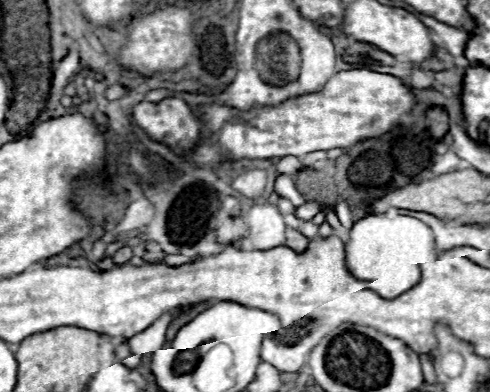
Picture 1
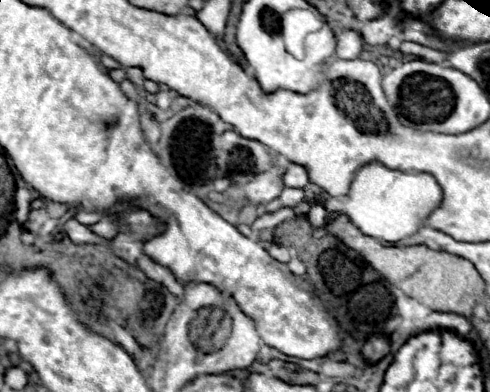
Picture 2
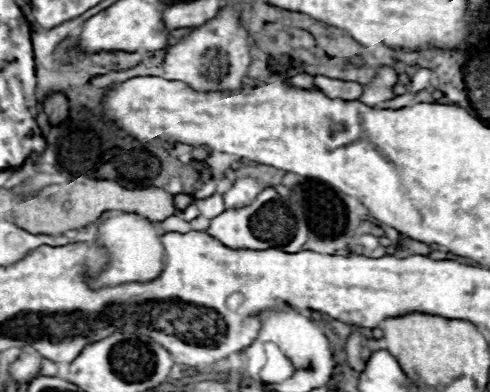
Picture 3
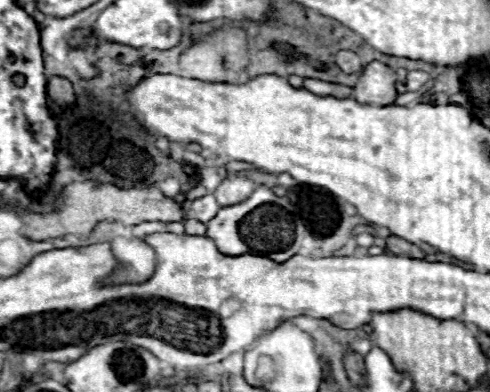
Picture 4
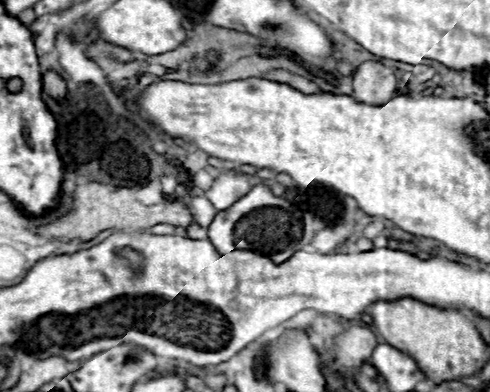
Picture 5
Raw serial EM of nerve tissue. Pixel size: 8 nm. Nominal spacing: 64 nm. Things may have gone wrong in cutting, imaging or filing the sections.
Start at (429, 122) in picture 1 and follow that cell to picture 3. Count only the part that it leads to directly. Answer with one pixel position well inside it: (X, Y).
(57, 105)

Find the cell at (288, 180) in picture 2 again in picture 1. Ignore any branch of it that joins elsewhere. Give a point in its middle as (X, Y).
(294, 240)

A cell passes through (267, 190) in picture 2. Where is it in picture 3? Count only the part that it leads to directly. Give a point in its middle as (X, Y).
(244, 190)

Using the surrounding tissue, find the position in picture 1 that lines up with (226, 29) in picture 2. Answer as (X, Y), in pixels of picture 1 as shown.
(164, 337)

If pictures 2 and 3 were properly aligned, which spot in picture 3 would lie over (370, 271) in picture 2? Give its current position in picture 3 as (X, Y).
(107, 178)

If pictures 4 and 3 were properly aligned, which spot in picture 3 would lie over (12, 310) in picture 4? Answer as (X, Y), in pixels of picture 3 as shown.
(19, 306)

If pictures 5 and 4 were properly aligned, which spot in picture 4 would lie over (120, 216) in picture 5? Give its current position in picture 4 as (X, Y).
(125, 212)

